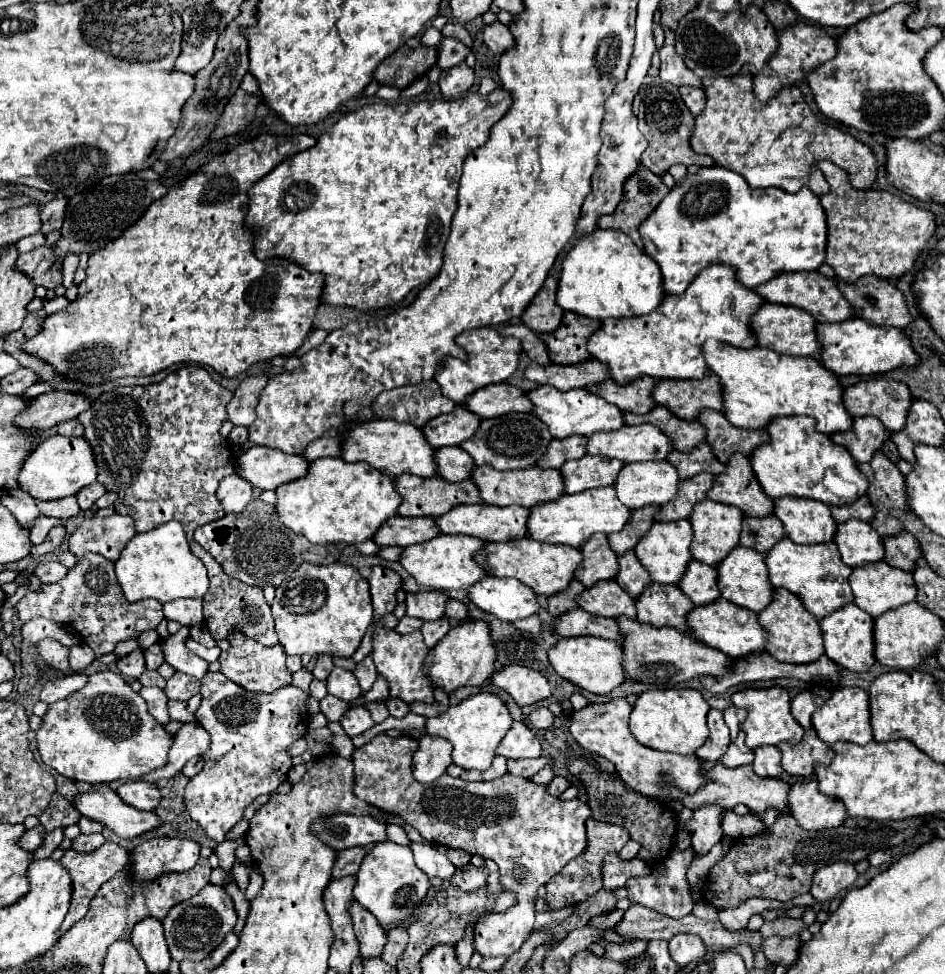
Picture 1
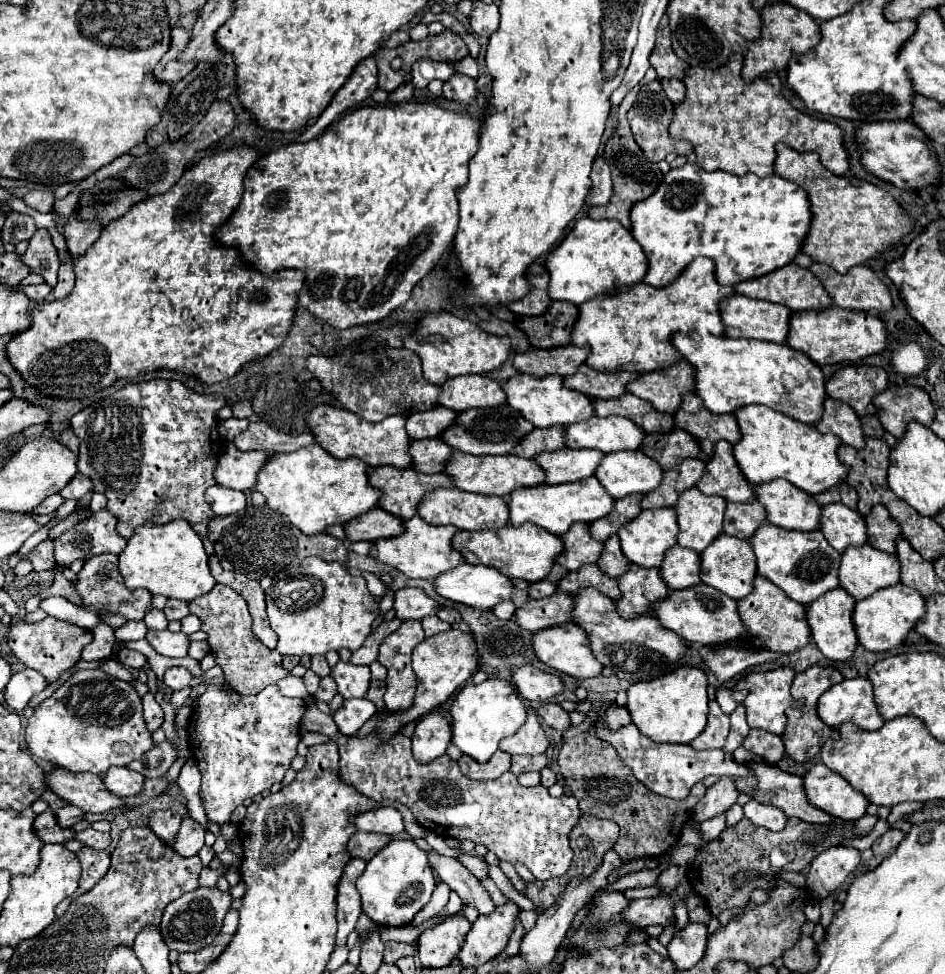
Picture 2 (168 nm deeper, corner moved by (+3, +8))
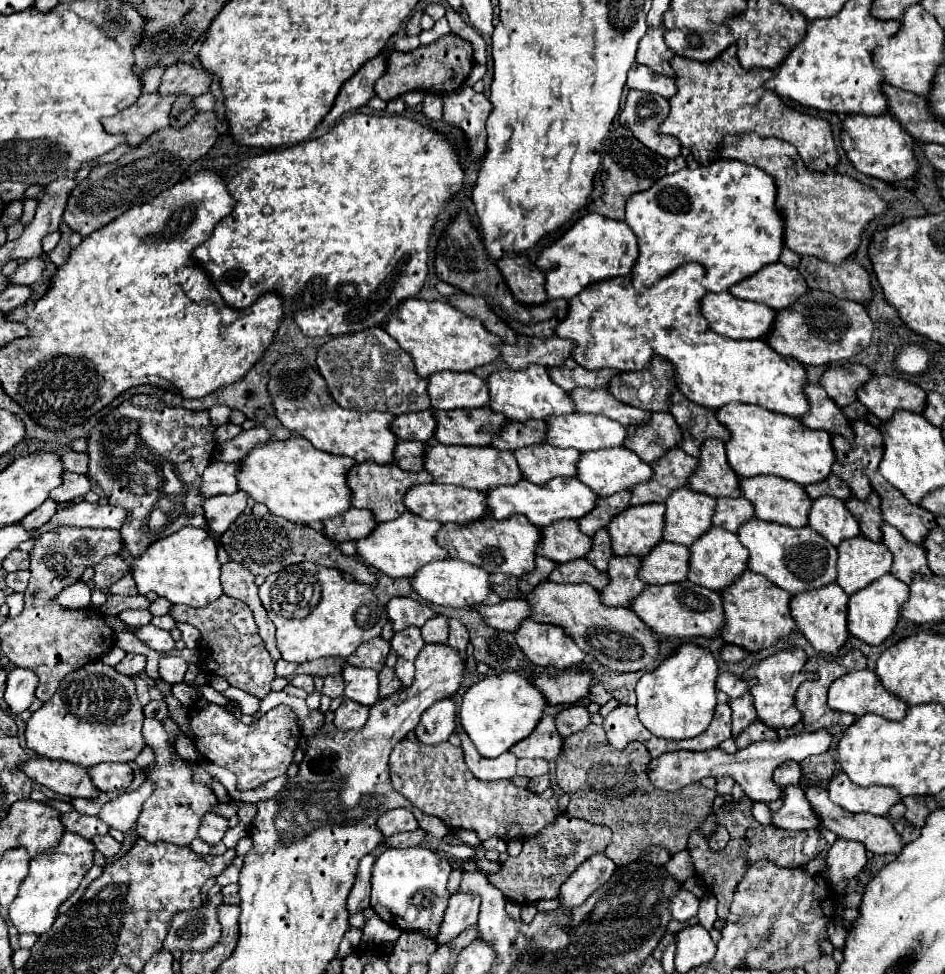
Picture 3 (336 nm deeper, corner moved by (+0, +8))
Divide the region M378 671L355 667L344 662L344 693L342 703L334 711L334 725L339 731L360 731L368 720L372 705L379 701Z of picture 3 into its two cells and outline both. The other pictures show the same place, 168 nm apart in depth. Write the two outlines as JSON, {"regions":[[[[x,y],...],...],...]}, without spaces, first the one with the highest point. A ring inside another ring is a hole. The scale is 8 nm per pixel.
{"regions":[[[[344,662],[342,665],[341,677],[343,677],[344,688],[343,697],[347,699],[352,699],[356,703],[361,705],[375,705],[376,701],[379,701],[379,679],[378,671],[372,669],[365,669],[364,667],[355,667],[350,663]]],[[[344,698],[340,706],[334,711],[334,725],[339,731],[360,731],[368,720],[371,706],[361,705]]]]}

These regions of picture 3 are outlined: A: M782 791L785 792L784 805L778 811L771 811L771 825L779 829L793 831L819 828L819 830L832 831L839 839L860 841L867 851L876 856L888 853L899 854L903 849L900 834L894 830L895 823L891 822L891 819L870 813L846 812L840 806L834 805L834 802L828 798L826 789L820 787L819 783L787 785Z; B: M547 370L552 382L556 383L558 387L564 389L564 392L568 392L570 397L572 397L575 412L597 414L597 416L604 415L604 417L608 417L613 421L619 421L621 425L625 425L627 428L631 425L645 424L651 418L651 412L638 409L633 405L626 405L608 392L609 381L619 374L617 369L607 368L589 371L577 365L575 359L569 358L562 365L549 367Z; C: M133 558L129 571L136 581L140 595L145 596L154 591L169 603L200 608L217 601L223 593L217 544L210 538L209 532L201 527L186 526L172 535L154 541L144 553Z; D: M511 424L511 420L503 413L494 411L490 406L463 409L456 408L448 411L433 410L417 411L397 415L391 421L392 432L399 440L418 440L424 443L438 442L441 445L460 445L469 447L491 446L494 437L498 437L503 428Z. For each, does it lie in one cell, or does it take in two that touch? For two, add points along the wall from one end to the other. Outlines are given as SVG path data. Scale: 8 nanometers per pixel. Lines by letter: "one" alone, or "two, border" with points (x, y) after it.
A: two, border (798, 786), (802, 789), (819, 827)
B: two, border (606, 388), (577, 387), (569, 394)
C: one
D: two, border (434, 410), (433, 415), (437, 422), (433, 435), (434, 441)

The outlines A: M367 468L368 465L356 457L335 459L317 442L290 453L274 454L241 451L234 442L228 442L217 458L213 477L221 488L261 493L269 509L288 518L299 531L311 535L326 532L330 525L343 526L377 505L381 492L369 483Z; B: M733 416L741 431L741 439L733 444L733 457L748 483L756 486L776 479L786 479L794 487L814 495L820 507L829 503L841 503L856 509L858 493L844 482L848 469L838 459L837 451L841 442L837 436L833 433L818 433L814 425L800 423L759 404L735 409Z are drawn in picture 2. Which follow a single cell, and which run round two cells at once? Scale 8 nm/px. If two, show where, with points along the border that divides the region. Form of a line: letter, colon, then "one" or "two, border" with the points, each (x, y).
A: two, border (272, 454), (261, 465), (260, 470), (256, 474), (253, 489)
B: two, border (843, 482), (834, 484), (814, 495)

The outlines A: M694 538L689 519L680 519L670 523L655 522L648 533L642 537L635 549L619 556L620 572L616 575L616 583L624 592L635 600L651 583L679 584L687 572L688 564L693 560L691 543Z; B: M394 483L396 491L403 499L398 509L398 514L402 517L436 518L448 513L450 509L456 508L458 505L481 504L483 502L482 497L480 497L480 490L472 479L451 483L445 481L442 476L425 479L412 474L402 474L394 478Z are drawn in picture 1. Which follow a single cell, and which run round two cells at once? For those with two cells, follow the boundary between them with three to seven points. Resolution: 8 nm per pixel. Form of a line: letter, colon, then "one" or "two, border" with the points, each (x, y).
A: two, border (633, 550), (639, 562), (649, 574), (652, 582)
B: one

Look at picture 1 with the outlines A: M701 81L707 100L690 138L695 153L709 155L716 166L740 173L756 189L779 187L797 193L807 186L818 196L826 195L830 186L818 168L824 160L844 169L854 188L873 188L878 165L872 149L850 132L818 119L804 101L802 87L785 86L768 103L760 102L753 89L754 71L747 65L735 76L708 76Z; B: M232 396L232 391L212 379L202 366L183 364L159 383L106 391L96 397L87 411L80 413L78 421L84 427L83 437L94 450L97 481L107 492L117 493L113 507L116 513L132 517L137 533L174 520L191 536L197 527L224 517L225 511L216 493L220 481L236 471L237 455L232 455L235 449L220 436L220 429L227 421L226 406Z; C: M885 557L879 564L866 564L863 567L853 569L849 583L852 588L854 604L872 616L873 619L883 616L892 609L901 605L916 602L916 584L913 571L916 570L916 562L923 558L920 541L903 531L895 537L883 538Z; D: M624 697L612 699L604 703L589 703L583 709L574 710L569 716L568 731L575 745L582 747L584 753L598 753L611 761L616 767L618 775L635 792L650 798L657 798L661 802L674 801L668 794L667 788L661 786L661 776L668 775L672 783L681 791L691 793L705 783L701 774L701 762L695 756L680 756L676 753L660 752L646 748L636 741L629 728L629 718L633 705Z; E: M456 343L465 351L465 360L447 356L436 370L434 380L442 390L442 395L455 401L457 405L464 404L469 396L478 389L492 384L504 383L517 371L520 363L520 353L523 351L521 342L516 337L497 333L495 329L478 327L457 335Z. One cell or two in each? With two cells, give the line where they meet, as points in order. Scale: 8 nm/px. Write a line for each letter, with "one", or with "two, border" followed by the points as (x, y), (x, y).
A: one
B: one
C: two, border (883, 560), (891, 566), (912, 573)
D: one
E: one

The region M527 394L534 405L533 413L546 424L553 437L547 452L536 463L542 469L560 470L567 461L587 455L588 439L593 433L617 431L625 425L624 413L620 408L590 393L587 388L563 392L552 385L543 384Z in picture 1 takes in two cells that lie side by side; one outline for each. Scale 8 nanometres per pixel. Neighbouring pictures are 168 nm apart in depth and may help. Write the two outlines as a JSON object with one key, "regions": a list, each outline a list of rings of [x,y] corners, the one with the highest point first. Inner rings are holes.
{"regions":[[[[543,384],[527,394],[534,405],[533,413],[546,424],[553,439],[565,439],[573,435],[590,438],[593,433],[617,431],[625,425],[624,413],[620,408],[590,393],[587,388],[563,392],[552,385]]],[[[573,435],[565,439],[553,439],[547,452],[536,463],[542,469],[560,470],[564,463],[587,455],[588,437]]]]}

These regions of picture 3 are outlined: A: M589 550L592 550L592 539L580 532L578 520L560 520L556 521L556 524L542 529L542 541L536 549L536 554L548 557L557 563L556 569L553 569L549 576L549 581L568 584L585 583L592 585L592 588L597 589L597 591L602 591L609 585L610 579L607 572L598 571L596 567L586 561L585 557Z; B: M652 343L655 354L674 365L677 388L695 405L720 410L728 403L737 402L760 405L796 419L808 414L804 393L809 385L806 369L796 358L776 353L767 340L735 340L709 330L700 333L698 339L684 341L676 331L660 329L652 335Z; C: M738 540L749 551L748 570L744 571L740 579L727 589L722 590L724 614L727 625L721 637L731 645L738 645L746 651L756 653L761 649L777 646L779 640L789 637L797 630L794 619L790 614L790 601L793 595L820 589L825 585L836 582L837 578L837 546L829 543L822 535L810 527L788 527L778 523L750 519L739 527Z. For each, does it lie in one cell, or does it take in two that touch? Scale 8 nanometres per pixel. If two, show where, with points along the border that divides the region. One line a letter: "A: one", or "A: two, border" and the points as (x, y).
A: two, border (584, 558), (575, 558), (557, 564)
B: one
C: two, border (748, 570), (763, 574), (778, 587), (787, 590), (792, 595)

